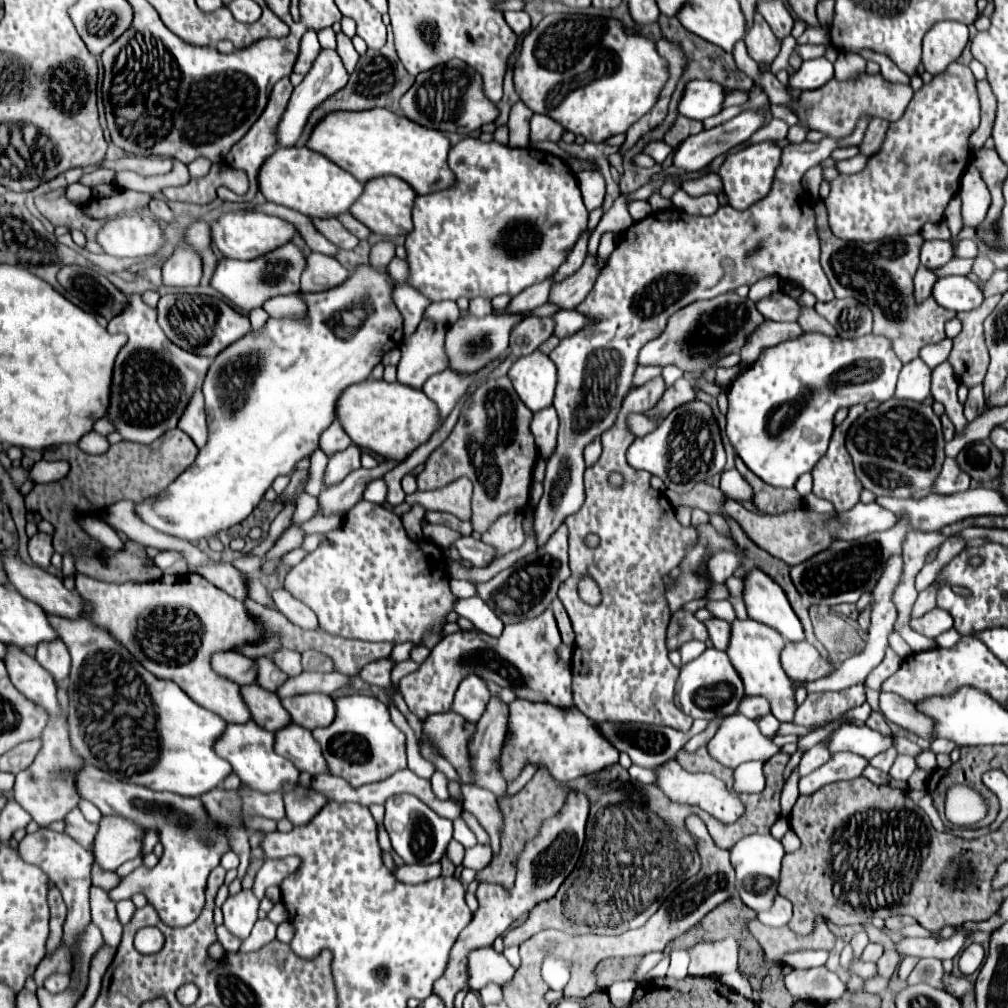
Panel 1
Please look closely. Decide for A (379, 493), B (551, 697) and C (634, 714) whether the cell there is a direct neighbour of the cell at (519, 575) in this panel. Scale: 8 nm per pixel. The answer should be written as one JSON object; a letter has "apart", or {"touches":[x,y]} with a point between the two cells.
{"A":"apart","B":{"touches":[527,618]},"C":{"touches":[568,559]}}

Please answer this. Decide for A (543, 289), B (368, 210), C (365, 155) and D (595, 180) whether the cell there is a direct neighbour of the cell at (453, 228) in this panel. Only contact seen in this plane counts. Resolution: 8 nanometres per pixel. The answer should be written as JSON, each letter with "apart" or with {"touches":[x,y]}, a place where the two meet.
{"A":{"touches":[534,284]},"B":{"touches":[412,217]},"C":{"touches":[453,174]},"D":{"touches":[581,193]}}

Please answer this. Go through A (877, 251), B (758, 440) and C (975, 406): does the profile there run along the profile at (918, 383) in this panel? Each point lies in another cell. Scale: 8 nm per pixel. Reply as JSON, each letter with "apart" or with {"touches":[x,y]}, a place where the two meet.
{"A":{"touches":[910,360]},"B":{"touches":[897,379]},"C":"apart"}

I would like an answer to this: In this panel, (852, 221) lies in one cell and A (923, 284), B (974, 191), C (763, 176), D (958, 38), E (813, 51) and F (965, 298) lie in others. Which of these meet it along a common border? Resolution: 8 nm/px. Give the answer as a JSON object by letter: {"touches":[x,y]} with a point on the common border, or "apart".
{"A":"apart","B":{"touches":[960,178]},"C":"apart","D":{"touches":[946,68]},"E":"apart","F":"apart"}

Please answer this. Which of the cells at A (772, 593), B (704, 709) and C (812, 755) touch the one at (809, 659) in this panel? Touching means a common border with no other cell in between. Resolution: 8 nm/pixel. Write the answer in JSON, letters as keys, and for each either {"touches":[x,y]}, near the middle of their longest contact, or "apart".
{"A":{"touches":[795,643]},"B":"apart","C":"apart"}

